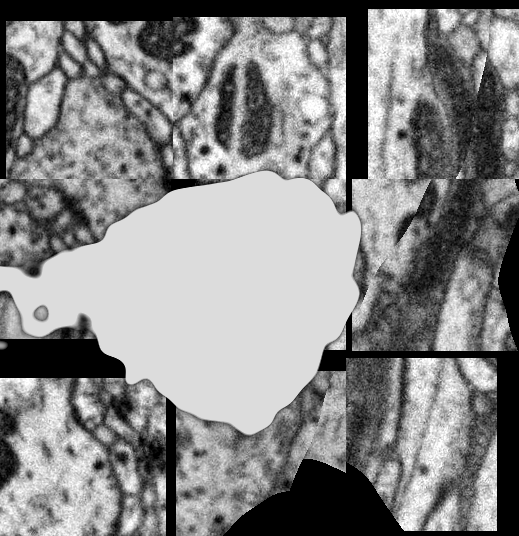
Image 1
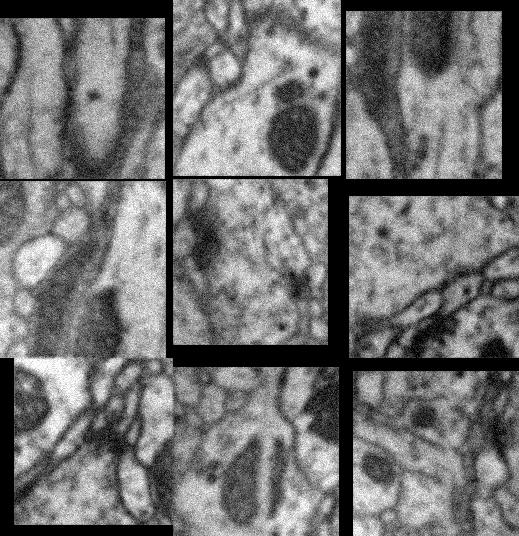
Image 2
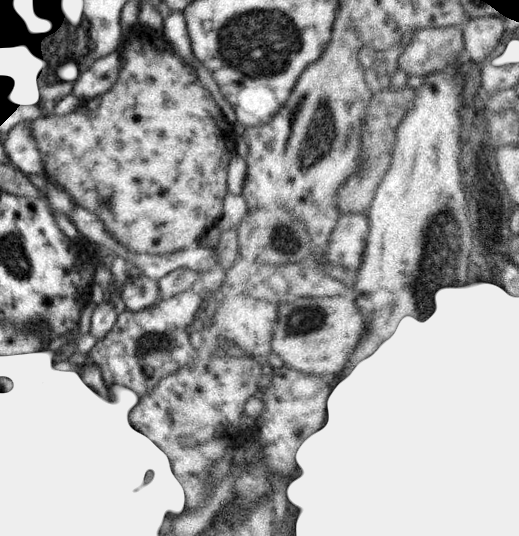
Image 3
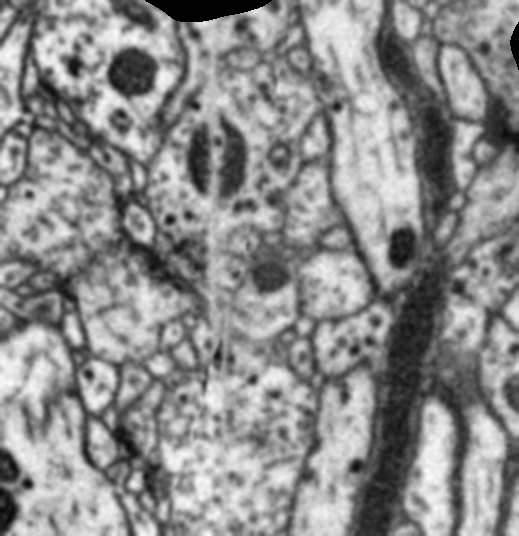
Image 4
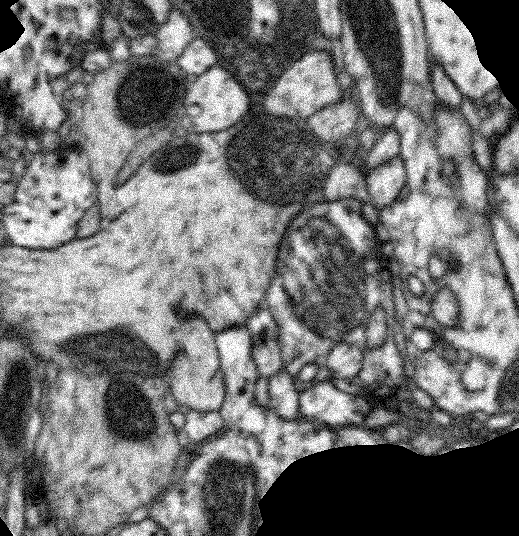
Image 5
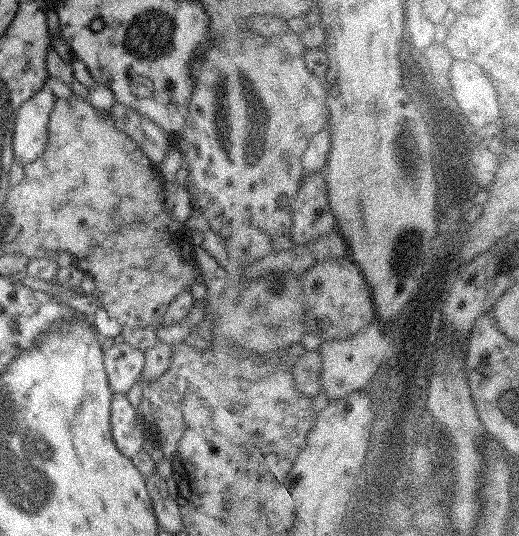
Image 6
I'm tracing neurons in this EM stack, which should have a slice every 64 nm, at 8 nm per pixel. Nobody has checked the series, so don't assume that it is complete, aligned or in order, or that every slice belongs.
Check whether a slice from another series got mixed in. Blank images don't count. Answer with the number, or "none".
5

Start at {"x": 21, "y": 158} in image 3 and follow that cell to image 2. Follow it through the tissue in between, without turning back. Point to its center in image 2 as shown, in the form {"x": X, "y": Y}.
{"x": 512, "y": 263}

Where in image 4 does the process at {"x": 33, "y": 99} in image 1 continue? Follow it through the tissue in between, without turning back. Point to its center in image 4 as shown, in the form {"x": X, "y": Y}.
{"x": 11, "y": 159}

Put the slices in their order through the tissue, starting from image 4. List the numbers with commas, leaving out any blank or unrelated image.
4, 6, 1, 2, 3

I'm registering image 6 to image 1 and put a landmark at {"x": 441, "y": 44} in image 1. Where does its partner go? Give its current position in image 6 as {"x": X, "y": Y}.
{"x": 414, "y": 57}

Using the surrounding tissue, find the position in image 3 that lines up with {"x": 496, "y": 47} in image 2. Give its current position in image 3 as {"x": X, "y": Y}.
{"x": 369, "y": 261}

